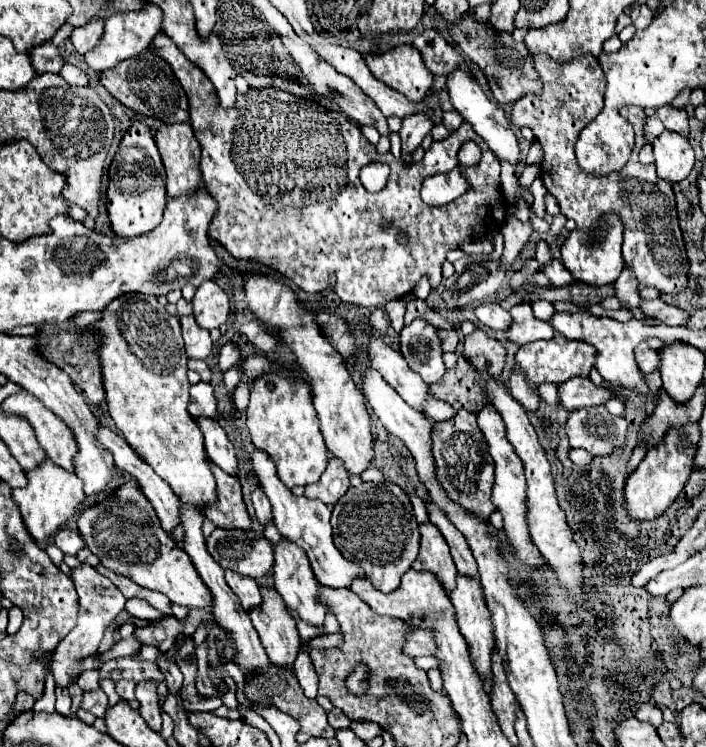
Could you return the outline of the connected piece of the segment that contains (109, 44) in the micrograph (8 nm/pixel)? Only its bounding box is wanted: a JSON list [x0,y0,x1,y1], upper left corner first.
[84,4,162,72]

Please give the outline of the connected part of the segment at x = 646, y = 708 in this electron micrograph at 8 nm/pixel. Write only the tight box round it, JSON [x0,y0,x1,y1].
[636,702,662,728]

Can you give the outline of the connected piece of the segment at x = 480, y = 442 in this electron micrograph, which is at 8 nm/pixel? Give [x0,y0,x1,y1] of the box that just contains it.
[432,410,494,518]

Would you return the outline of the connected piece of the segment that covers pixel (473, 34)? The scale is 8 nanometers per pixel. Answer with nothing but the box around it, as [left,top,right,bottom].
[448,14,542,104]

